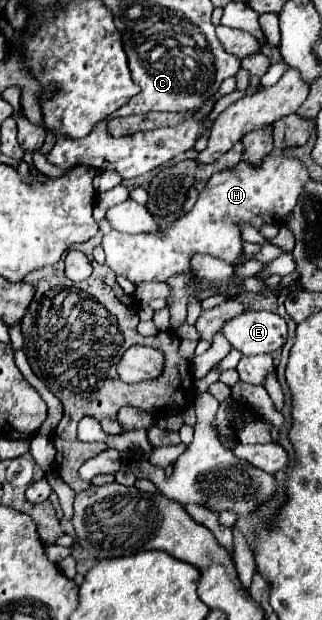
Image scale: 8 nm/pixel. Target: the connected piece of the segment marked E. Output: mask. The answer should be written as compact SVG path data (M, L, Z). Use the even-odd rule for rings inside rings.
M244 312L224 324L222 332L242 354L270 354L288 340L286 322L272 312Z

